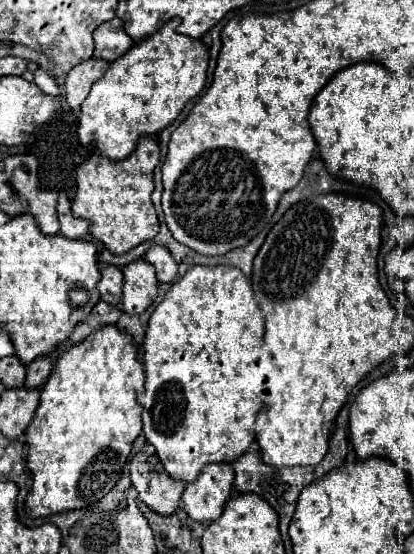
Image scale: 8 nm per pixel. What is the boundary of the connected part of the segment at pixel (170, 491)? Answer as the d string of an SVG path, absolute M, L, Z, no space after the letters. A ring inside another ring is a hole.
M147 442L141 452L137 452L129 464L131 484L137 488L139 498L159 514L173 514L181 502L185 482L169 478L157 452Z

